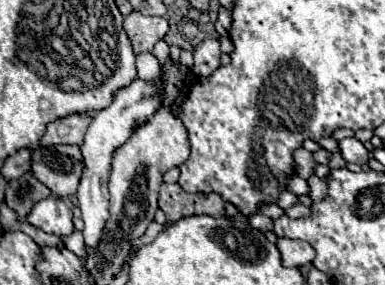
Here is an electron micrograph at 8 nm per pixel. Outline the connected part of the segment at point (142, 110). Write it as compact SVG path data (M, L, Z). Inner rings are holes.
M134 80L130 86L120 90L112 104L104 110L98 110L94 114L92 124L88 126L84 144L80 146L84 154L84 174L78 186L78 206L82 210L82 220L84 220L84 244L88 248L98 248L100 236L104 232L104 224L108 220L108 178L110 178L110 164L112 164L112 154L116 148L120 148L132 134L132 122L136 118L148 118L152 110L156 110L156 98L152 98L152 90L148 90L152 82L144 80Z

